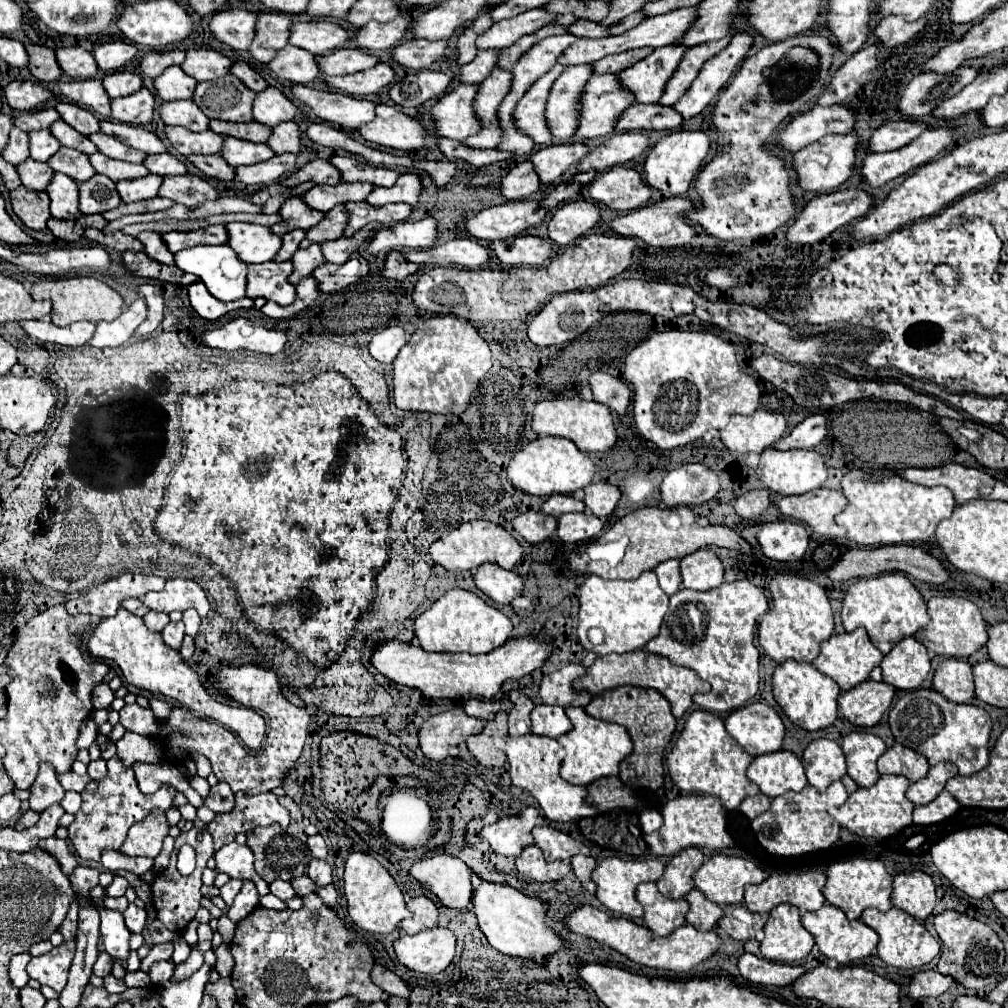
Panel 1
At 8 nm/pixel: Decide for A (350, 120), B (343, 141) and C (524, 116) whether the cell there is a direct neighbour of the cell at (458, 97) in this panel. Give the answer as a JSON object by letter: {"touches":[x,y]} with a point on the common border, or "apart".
{"A":"apart","B":"apart","C":"apart"}

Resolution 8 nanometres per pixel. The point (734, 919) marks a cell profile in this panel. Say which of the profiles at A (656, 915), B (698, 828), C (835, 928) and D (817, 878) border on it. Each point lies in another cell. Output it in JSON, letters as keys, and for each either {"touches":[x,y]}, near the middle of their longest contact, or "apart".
{"A":"apart","B":"apart","C":"apart","D":{"touches":[753,911]}}

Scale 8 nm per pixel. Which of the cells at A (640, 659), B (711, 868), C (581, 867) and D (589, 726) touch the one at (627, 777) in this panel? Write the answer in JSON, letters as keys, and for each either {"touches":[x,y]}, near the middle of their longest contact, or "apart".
{"A":{"touches":[645,688]},"B":"apart","C":"apart","D":{"touches":[617,724]}}

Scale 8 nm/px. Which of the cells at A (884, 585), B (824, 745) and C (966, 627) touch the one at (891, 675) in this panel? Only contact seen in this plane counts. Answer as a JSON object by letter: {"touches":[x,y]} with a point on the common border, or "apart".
{"A":{"touches":[897,643]},"B":"apart","C":{"touches":[923,646]}}

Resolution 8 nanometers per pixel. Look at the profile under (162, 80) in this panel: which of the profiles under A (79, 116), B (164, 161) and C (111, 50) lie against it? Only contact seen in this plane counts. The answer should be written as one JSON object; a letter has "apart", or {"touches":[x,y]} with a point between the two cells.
{"A":"apart","B":"apart","C":"apart"}

